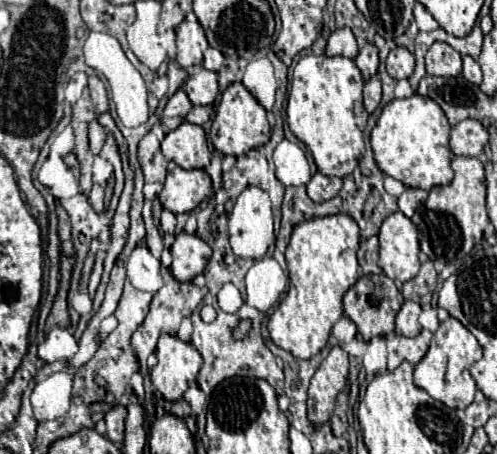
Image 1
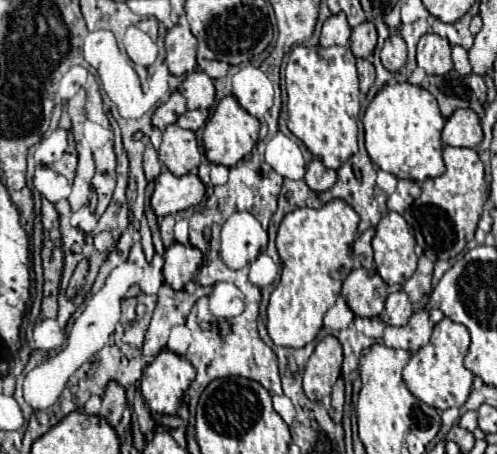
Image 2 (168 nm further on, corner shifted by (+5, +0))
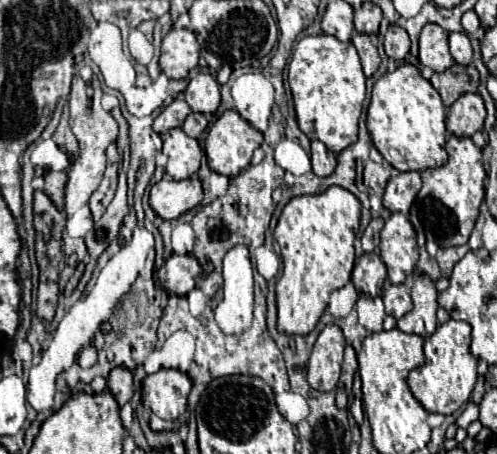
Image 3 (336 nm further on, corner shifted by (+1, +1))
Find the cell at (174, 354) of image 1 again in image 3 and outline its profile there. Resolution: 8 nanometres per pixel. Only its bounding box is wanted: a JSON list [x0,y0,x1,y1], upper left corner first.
[142,369,192,431]

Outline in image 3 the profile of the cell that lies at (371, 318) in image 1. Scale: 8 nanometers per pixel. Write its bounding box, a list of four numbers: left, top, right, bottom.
[352,251,386,297]

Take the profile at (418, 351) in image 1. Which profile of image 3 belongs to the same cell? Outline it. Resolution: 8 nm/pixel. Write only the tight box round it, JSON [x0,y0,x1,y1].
[398,273,436,337]

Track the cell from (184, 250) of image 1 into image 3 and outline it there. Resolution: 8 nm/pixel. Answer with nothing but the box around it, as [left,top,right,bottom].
[158,255,202,297]

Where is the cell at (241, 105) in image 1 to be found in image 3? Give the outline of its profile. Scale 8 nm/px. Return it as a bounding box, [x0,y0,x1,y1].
[204,111,262,177]

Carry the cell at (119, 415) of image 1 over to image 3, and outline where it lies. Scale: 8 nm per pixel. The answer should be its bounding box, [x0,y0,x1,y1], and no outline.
[108,367,134,405]

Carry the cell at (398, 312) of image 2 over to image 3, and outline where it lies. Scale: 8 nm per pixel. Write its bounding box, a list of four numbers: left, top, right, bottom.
[382,283,412,319]

